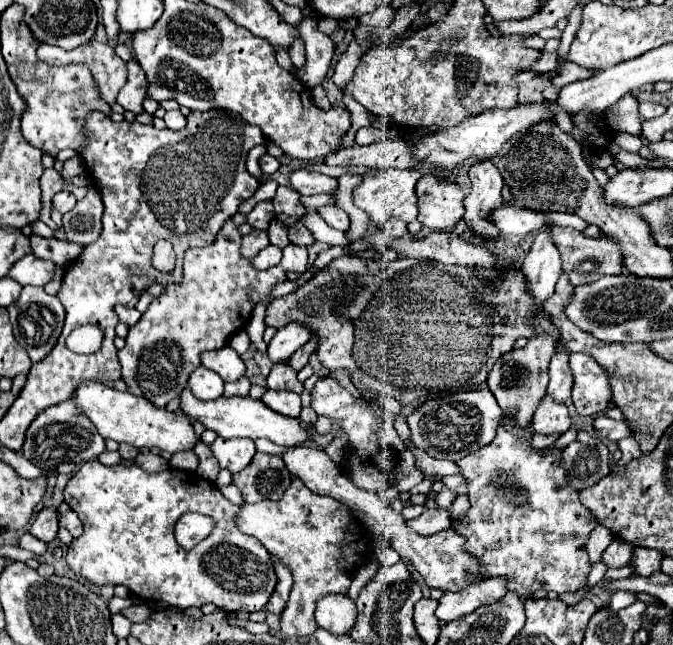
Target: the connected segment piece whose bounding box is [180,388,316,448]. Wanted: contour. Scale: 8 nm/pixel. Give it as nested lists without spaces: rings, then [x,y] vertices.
[[[186,388],[180,394],[180,408],[184,414],[188,414],[190,418],[202,422],[206,428],[218,432],[218,436],[222,438],[268,438],[270,442],[290,448],[292,444],[304,444],[308,440],[314,438],[316,428],[314,426],[302,426],[300,418],[286,418],[274,410],[270,410],[268,406],[264,406],[260,400],[252,400],[252,398],[216,398],[216,400],[198,400],[192,396],[192,392]]]

